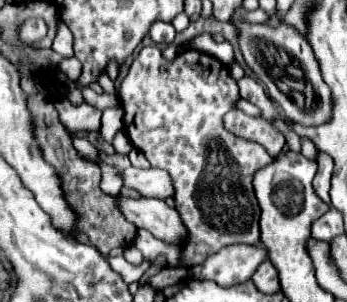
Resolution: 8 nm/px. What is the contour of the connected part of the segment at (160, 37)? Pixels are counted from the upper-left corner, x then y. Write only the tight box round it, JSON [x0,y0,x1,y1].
[149,22,175,44]

